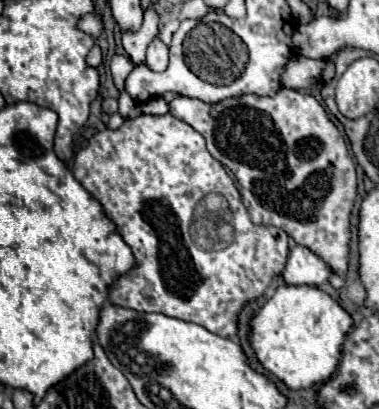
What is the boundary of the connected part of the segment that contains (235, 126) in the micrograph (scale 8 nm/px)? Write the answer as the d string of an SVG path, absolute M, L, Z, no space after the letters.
M280 88L274 98L244 94L218 104L206 104L194 98L178 96L170 102L170 112L190 124L206 138L210 154L232 170L240 182L242 202L254 224L282 228L298 244L318 254L334 274L346 276L350 262L350 214L358 196L356 164L348 152L344 136L328 118L324 106L310 94L292 88Z

